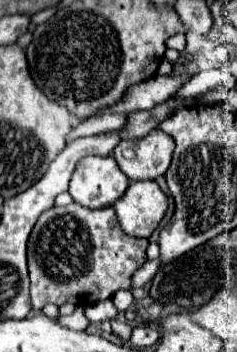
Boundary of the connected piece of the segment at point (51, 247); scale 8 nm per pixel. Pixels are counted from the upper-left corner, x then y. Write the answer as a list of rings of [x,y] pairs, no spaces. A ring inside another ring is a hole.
[[[77,203],[67,207],[55,205],[39,217],[27,245],[33,311],[41,311],[45,303],[93,305],[109,299],[119,289],[131,289],[133,273],[147,261],[147,245],[147,239],[129,237],[121,231],[113,207],[85,209]],[[83,273],[91,277],[79,281]]]

